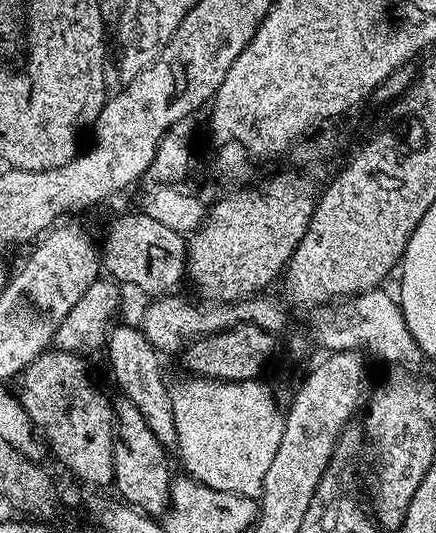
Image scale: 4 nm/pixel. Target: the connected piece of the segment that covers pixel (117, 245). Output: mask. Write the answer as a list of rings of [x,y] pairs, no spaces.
[[[145,211],[118,216],[108,227],[102,241],[105,270],[115,280],[124,279],[149,297],[159,299],[175,294],[187,274],[187,240]]]

